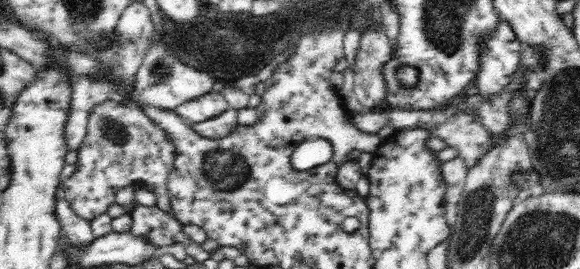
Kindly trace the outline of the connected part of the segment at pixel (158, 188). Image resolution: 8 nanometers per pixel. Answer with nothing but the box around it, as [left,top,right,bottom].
[62,98,175,220]

